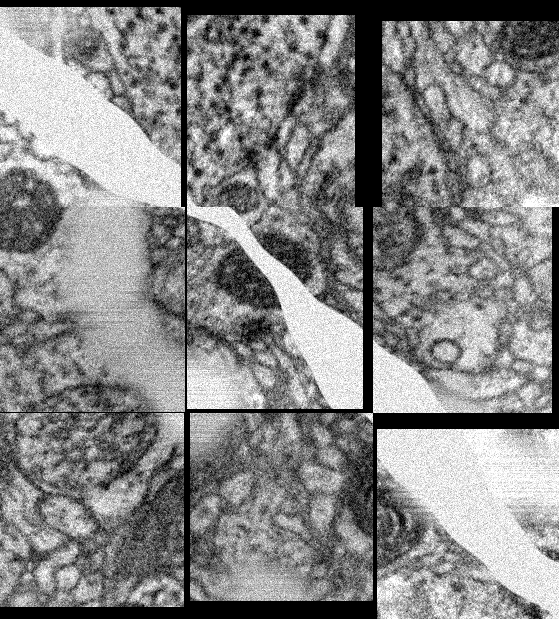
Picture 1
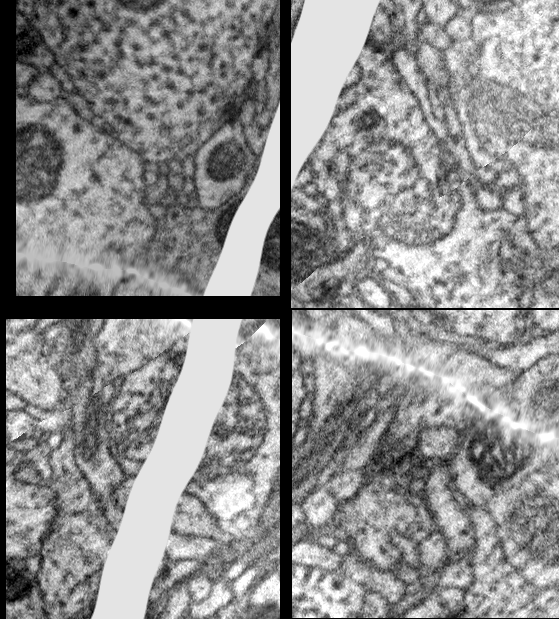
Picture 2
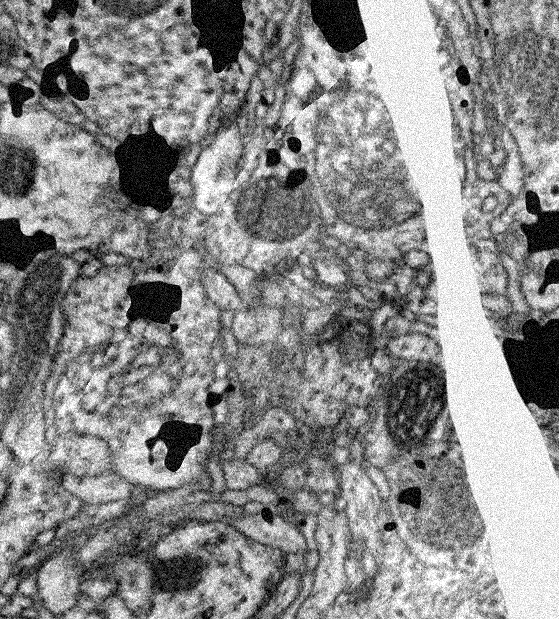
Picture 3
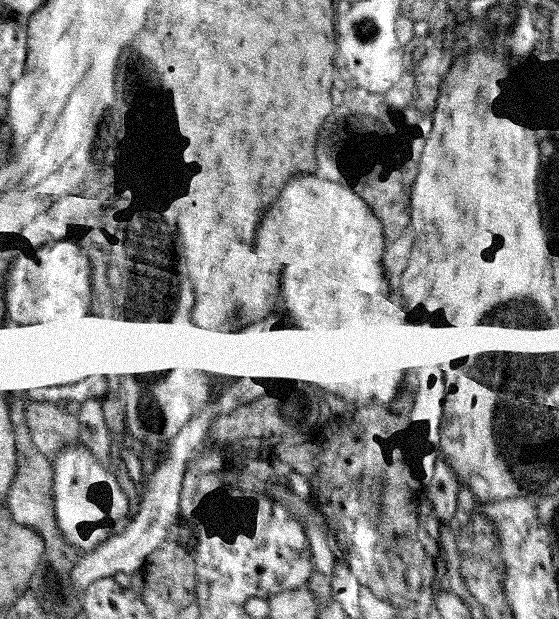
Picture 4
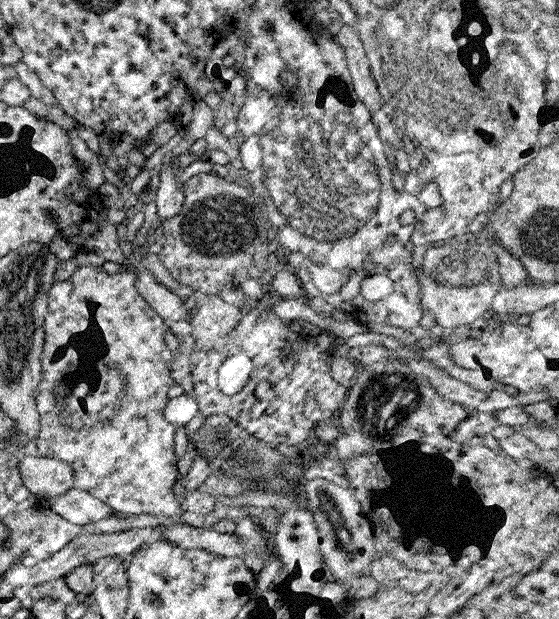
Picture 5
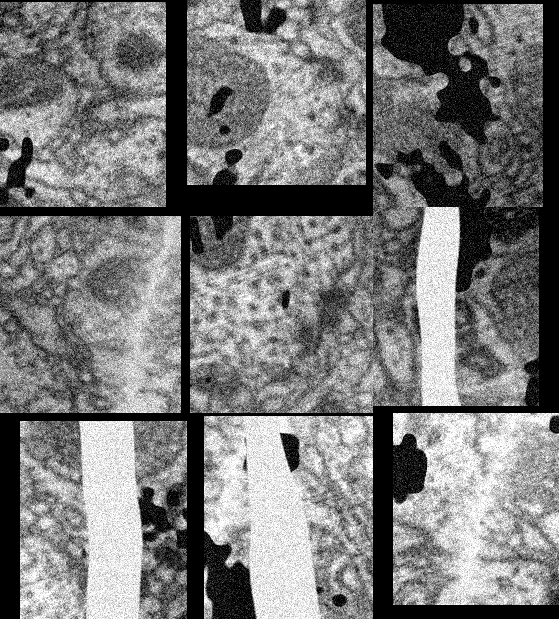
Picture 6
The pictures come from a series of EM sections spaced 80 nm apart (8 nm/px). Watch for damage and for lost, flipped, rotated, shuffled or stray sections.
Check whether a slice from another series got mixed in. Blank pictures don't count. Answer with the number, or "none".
4

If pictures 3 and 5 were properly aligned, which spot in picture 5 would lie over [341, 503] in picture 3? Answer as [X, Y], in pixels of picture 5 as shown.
[315, 514]

